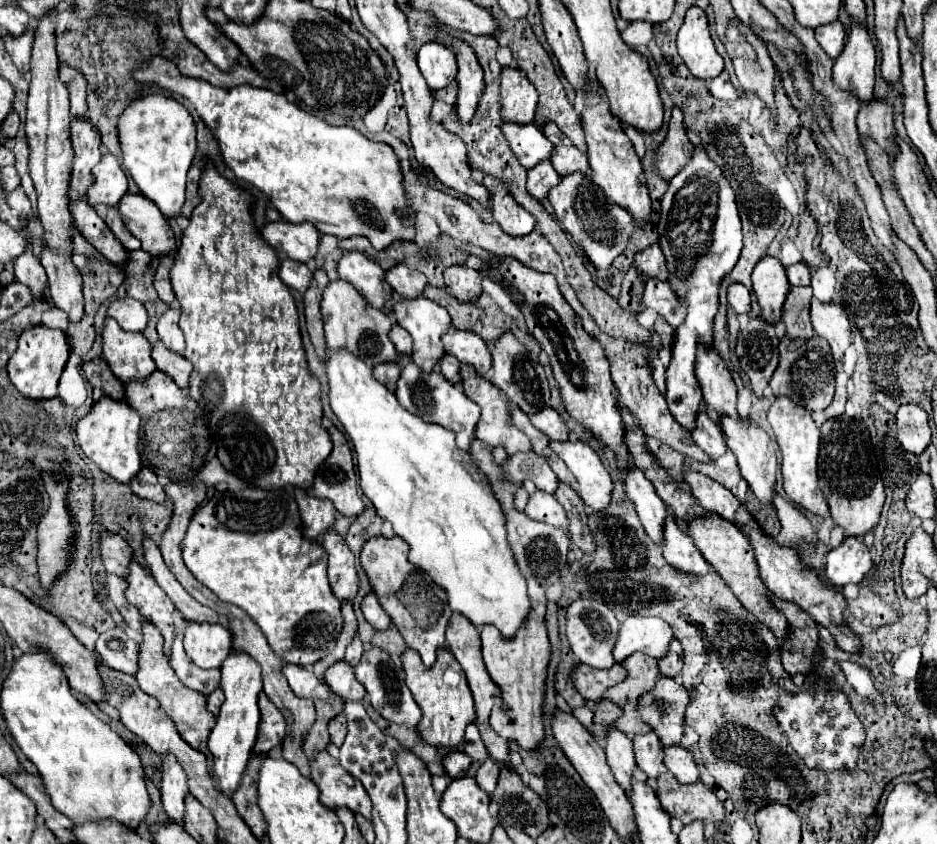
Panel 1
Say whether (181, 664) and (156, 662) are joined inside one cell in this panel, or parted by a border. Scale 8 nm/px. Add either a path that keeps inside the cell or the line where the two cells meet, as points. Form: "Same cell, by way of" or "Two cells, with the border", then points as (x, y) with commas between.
Two cells, with the border (166, 652), (168, 662), (172, 670), (177, 674), (180, 682), (184, 686), (196, 690), (196, 692), (207, 697)

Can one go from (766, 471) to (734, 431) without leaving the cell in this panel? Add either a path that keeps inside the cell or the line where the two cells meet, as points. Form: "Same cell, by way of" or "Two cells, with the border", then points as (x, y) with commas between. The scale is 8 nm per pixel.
Same cell, by way of (754, 453)

